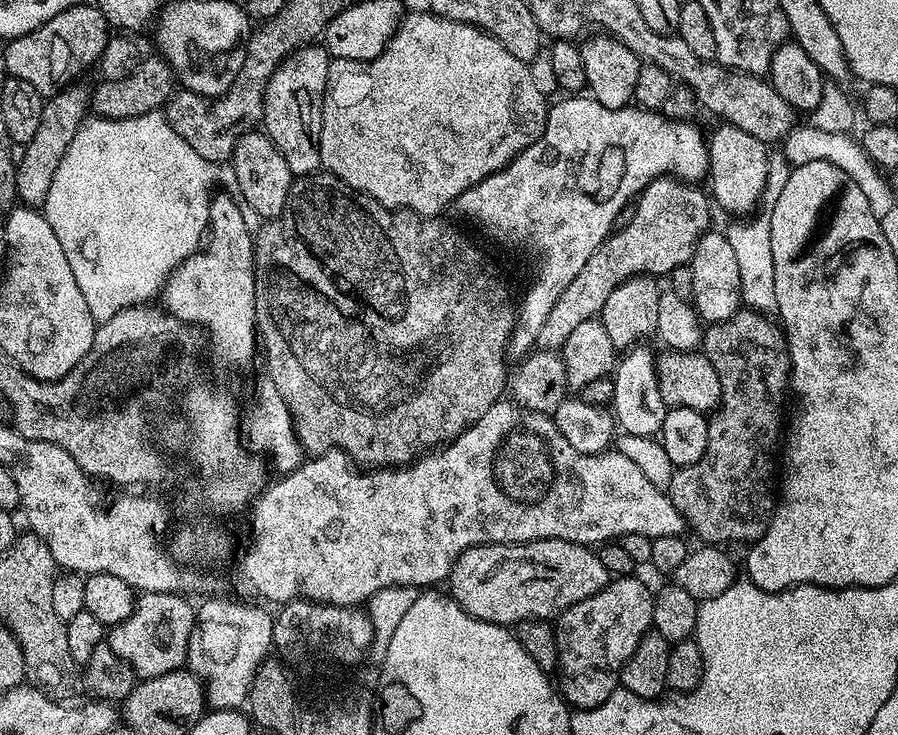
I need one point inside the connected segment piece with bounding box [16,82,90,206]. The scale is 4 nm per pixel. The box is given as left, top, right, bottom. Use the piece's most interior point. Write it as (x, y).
(63, 114)

